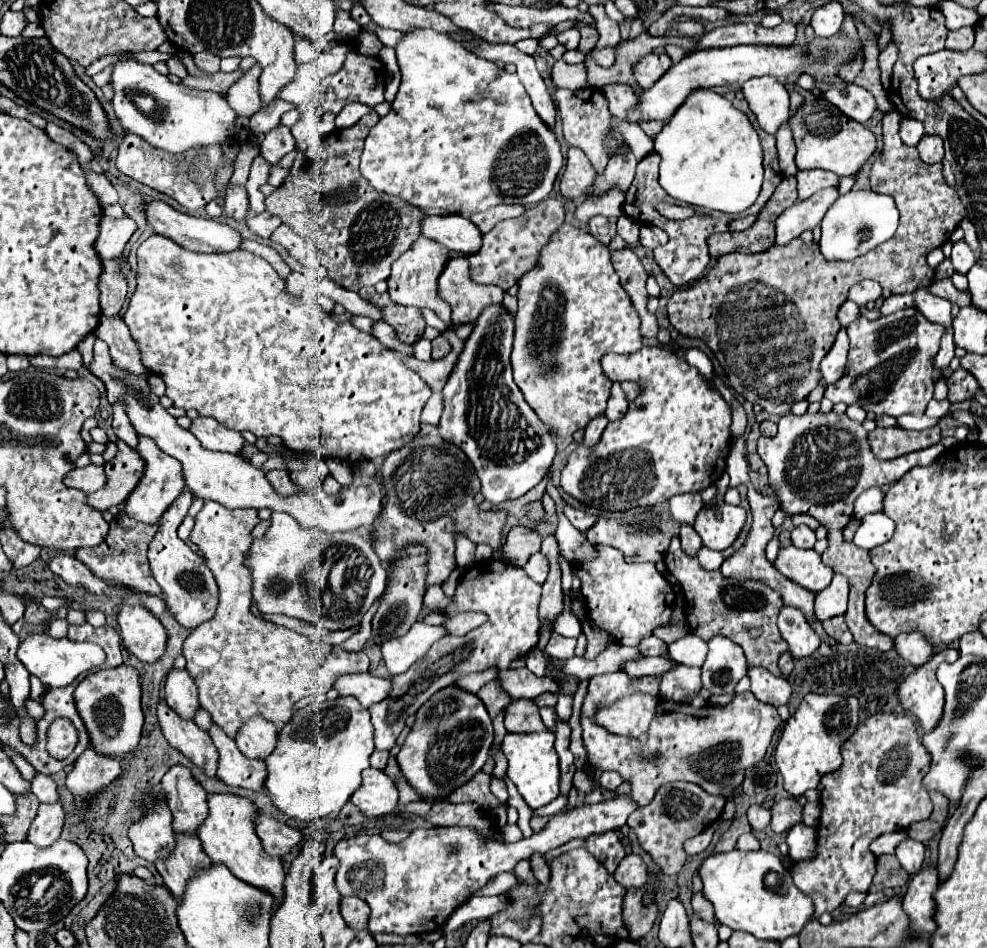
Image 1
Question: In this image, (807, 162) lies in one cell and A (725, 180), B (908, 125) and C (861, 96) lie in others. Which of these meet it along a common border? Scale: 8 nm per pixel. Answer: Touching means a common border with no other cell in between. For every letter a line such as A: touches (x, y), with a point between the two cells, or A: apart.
A: apart
B: apart
C: touches (843, 112)

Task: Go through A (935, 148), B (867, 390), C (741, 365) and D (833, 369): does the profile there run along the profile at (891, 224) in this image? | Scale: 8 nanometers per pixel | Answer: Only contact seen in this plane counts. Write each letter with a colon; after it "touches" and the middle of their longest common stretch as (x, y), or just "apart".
A: apart
B: apart
C: touches (879, 244)
D: apart

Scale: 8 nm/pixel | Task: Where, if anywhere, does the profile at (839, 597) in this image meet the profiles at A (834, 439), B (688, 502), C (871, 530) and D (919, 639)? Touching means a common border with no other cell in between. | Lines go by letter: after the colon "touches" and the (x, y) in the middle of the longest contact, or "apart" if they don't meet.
A: touches (849, 589)
B: apart
C: apart
D: apart

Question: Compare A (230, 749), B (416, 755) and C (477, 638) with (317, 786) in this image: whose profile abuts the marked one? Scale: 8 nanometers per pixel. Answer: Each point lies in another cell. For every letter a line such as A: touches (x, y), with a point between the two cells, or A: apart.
A: touches (266, 776)
B: apart
C: touches (373, 728)

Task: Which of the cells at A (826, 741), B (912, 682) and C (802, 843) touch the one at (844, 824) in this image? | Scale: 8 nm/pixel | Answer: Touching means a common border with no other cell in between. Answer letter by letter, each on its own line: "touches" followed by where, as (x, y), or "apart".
A: touches (840, 754)
B: touches (911, 715)
C: touches (816, 848)

